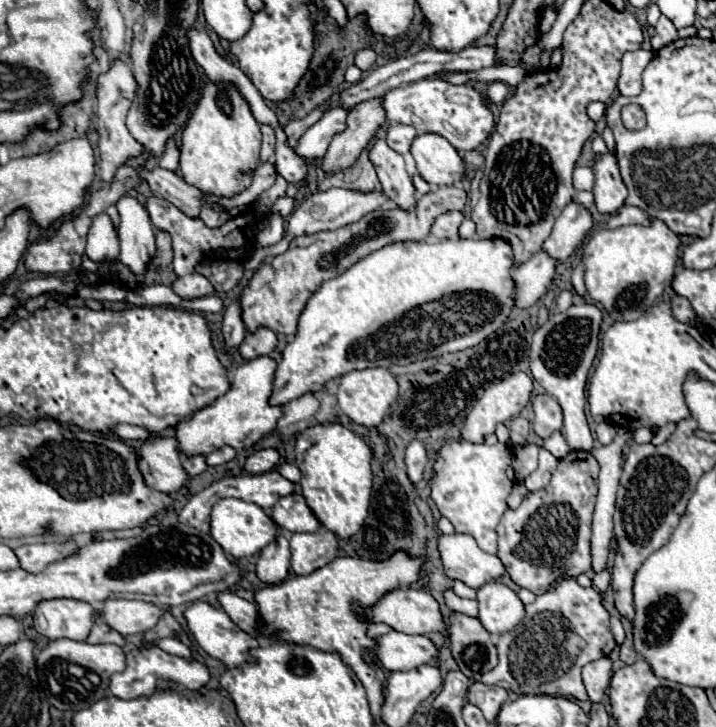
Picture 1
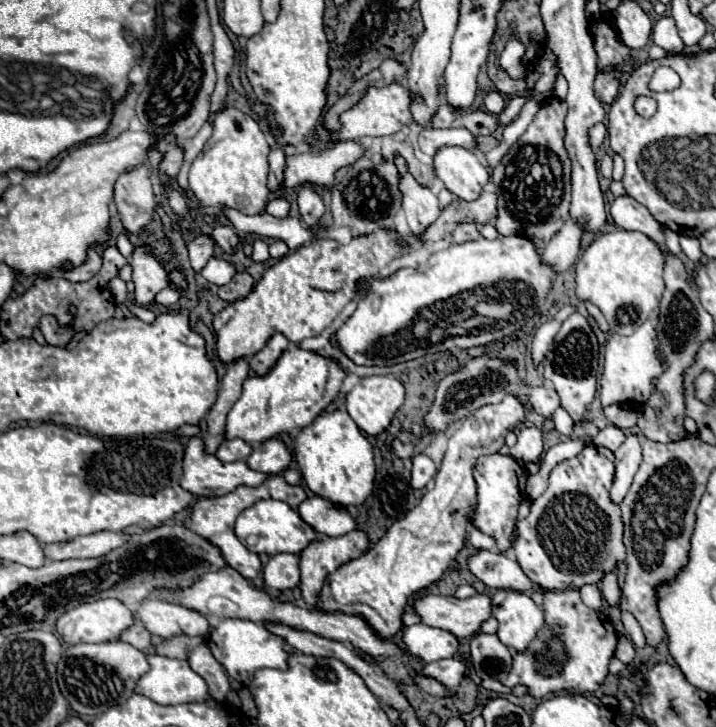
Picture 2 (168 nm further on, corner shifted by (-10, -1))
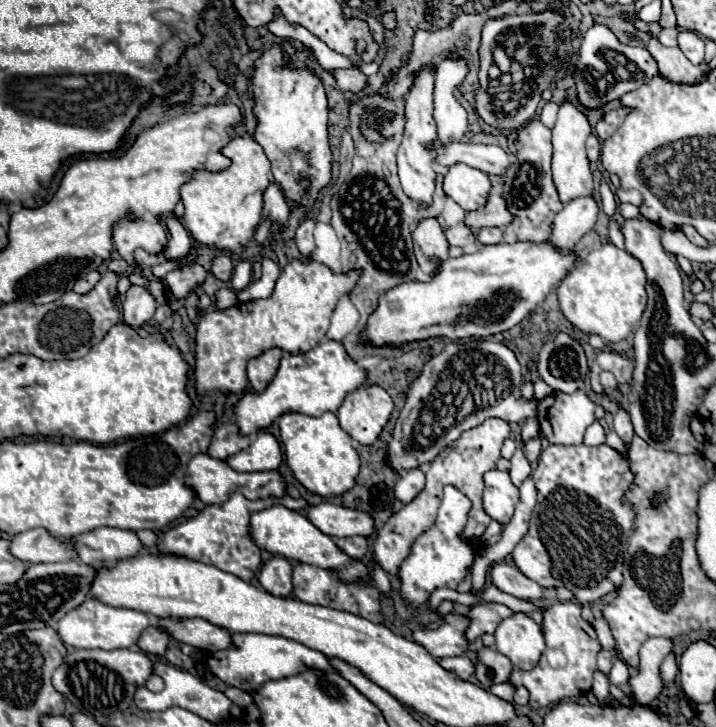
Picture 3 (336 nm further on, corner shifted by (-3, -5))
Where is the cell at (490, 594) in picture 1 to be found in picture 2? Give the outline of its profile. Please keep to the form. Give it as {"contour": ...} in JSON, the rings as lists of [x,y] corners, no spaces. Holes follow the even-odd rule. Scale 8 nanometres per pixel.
{"contour":[[[497,591],[493,595],[493,617],[499,621],[499,639],[519,653],[529,649],[537,631],[545,625],[543,611],[529,595],[519,591]]]}

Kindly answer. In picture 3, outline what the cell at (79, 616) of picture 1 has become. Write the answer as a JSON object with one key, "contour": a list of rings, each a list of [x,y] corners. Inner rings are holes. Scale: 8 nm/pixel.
{"contour":[[[88,599],[58,623],[58,635],[66,645],[76,649],[118,649],[134,645],[146,627],[148,617],[142,611],[108,607],[98,599]]]}

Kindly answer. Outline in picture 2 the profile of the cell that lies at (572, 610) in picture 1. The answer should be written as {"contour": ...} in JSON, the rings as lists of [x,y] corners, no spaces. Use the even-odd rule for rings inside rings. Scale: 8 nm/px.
{"contour":[[[547,591],[545,593],[545,627],[539,631],[535,643],[525,653],[513,655],[513,669],[505,681],[507,687],[515,687],[519,683],[529,687],[529,693],[535,699],[543,699],[557,691],[571,691],[571,693],[593,693],[597,691],[605,677],[607,665],[613,657],[617,635],[613,633],[611,619],[591,607],[587,607],[579,591]]]}

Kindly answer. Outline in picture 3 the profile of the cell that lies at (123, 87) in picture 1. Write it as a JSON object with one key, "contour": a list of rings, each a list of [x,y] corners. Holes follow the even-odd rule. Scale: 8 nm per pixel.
{"contour":[[[118,219],[112,229],[114,247],[120,257],[134,265],[134,249],[142,247],[148,253],[160,253],[166,247],[166,229],[162,225],[148,225],[144,219]]]}

